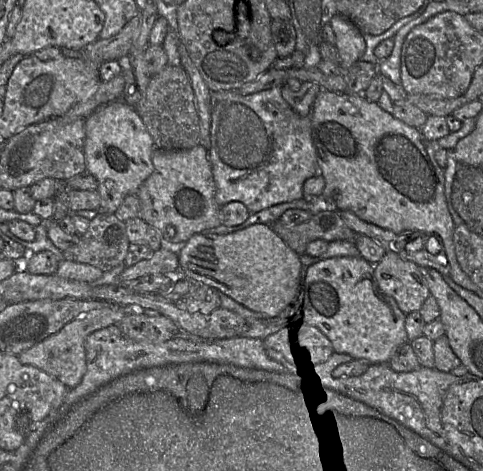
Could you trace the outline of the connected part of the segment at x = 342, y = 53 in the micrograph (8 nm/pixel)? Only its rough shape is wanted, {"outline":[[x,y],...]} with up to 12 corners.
{"outline":[[338,13],[330,20],[338,66],[346,71],[363,55],[364,35]]}

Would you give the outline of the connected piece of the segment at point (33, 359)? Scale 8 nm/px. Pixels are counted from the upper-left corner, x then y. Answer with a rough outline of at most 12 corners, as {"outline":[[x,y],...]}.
{"outline":[[131,307],[91,310],[17,354],[75,388],[86,373],[85,342]]}

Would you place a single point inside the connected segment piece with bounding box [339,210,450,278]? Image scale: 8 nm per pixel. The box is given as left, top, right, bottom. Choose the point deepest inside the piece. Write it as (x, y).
(411, 245)

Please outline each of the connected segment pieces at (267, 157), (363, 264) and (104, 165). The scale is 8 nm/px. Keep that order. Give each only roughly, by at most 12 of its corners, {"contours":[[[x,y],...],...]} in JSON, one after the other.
{"contours":[[[281,87],[212,107],[218,206],[303,198],[310,116]],[[363,257],[310,265],[304,323],[338,354],[388,363],[406,315]],[[122,98],[85,120],[98,212],[152,174],[154,143]]]}

